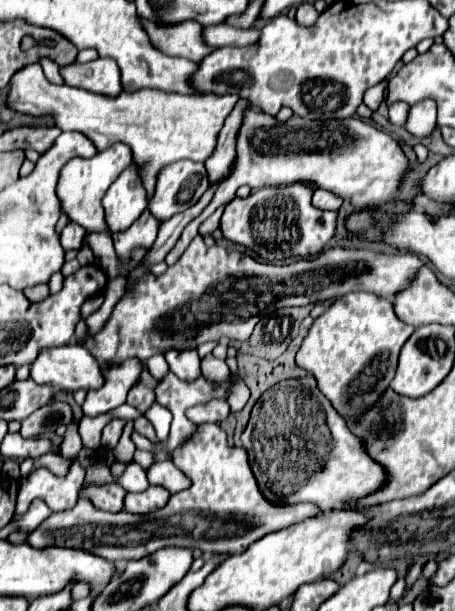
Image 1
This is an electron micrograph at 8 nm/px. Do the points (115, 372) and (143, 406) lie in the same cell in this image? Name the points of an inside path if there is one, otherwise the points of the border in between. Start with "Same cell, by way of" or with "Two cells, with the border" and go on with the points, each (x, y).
Two cells, with the border (127, 402), (130, 389), (140, 380), (145, 368)

